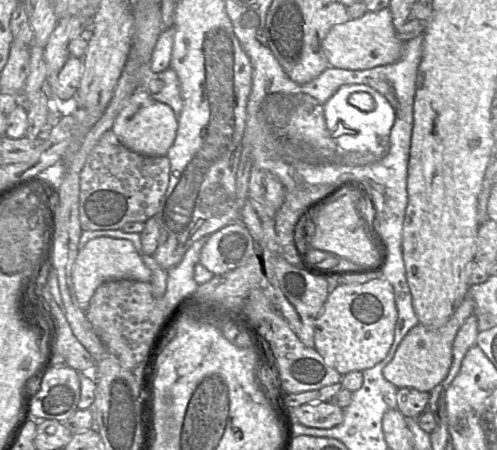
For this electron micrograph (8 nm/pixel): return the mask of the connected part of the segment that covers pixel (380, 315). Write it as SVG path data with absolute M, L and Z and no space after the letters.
M386 279L340 285L328 295L315 322L314 348L341 375L370 369L386 358L397 319L394 290Z

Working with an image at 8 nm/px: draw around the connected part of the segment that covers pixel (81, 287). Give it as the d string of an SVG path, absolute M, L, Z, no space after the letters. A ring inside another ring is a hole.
M99 237L90 240L78 251L72 272L72 282L79 306L86 314L86 309L91 298L102 283L120 279L150 282L151 275L151 270L144 264L131 241L111 237Z

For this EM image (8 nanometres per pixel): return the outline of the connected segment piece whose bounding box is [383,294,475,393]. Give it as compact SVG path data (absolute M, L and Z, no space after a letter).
M467 294L444 326L433 329L417 324L413 327L401 341L392 361L384 368L384 378L398 389L413 388L429 393L448 375L453 359L454 339L462 325L473 314L474 308L474 300Z

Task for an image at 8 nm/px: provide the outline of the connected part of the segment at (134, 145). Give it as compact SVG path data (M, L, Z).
M137 89L116 117L112 131L130 150L149 157L165 156L174 143L178 116L167 104L161 103L146 89Z

